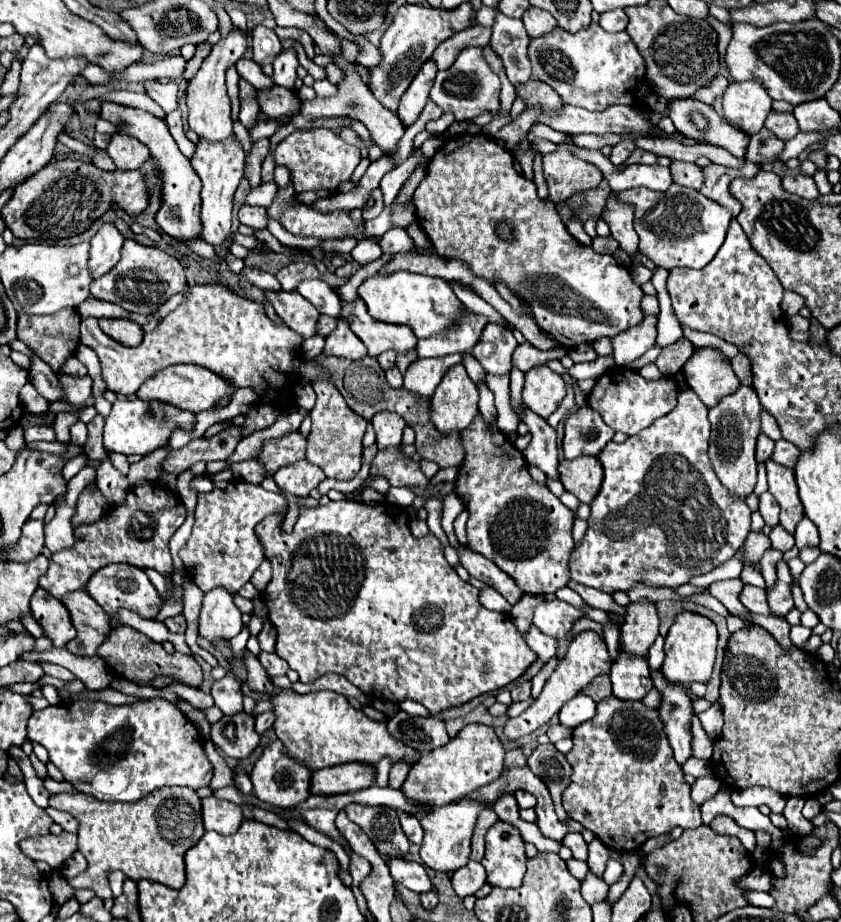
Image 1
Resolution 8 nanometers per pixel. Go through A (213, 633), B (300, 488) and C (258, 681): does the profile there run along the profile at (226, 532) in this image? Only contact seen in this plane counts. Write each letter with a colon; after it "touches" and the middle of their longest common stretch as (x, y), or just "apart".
A: touches (220, 588)
B: touches (284, 497)
C: apart

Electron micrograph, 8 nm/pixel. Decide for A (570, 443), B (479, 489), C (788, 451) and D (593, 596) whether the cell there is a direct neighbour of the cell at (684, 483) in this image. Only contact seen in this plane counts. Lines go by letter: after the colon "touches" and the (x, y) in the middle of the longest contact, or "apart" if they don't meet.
A: touches (603, 447)
B: touches (568, 562)
C: apart
D: touches (591, 586)

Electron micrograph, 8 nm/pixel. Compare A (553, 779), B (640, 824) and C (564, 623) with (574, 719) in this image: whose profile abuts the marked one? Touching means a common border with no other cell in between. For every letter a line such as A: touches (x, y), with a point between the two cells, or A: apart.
A: apart
B: touches (588, 719)
C: apart

